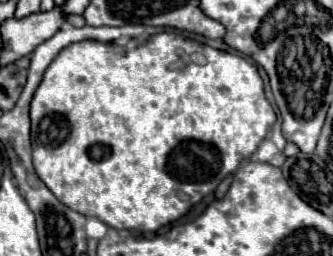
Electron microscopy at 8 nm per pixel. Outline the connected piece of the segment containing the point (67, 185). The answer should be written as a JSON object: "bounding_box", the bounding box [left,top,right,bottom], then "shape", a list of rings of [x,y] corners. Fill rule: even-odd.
{"bounding_box":[31,32,277,232],"shape":[[[161,32],[161,34],[151,36],[143,44],[131,42],[127,46],[117,46],[113,42],[85,40],[85,42],[71,44],[59,52],[59,56],[47,68],[47,72],[45,72],[45,76],[31,100],[33,166],[35,166],[35,172],[39,174],[39,178],[47,184],[47,188],[71,210],[75,210],[83,216],[89,216],[89,218],[97,218],[115,230],[155,232],[155,230],[171,224],[179,216],[183,216],[187,212],[187,208],[191,204],[199,202],[205,194],[215,192],[215,188],[227,174],[235,172],[243,160],[249,160],[249,156],[253,156],[257,152],[259,144],[271,132],[275,120],[277,120],[277,114],[265,96],[265,84],[259,76],[259,70],[255,64],[247,62],[243,56],[223,52],[223,50],[211,48],[201,42],[193,42],[193,40],[189,40],[181,34],[175,34],[175,32]],[[195,52],[199,52],[205,58],[203,64],[191,60],[191,54],[195,54]],[[177,62],[185,62],[185,68],[173,70],[171,64],[177,64]]]}

